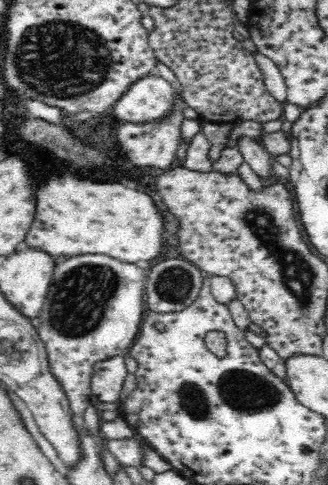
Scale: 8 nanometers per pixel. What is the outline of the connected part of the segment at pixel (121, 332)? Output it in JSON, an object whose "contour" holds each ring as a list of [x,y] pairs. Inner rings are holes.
{"contour":[[[106,254],[71,255],[64,262],[56,264],[48,293],[37,316],[40,320],[37,329],[45,343],[51,371],[63,387],[75,419],[81,419],[85,409],[96,401],[91,389],[95,364],[115,355],[127,356],[133,340],[138,337],[141,320],[144,320],[142,310],[146,277],[146,270]]]}

